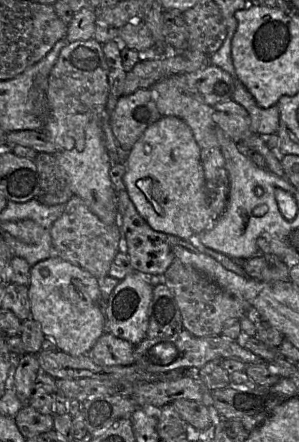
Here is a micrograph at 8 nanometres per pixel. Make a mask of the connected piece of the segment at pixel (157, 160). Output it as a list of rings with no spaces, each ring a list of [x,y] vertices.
[[[166,116],[150,125],[126,153],[124,164],[125,191],[152,229],[190,241],[211,226],[213,217],[206,196],[200,150],[182,119]]]

